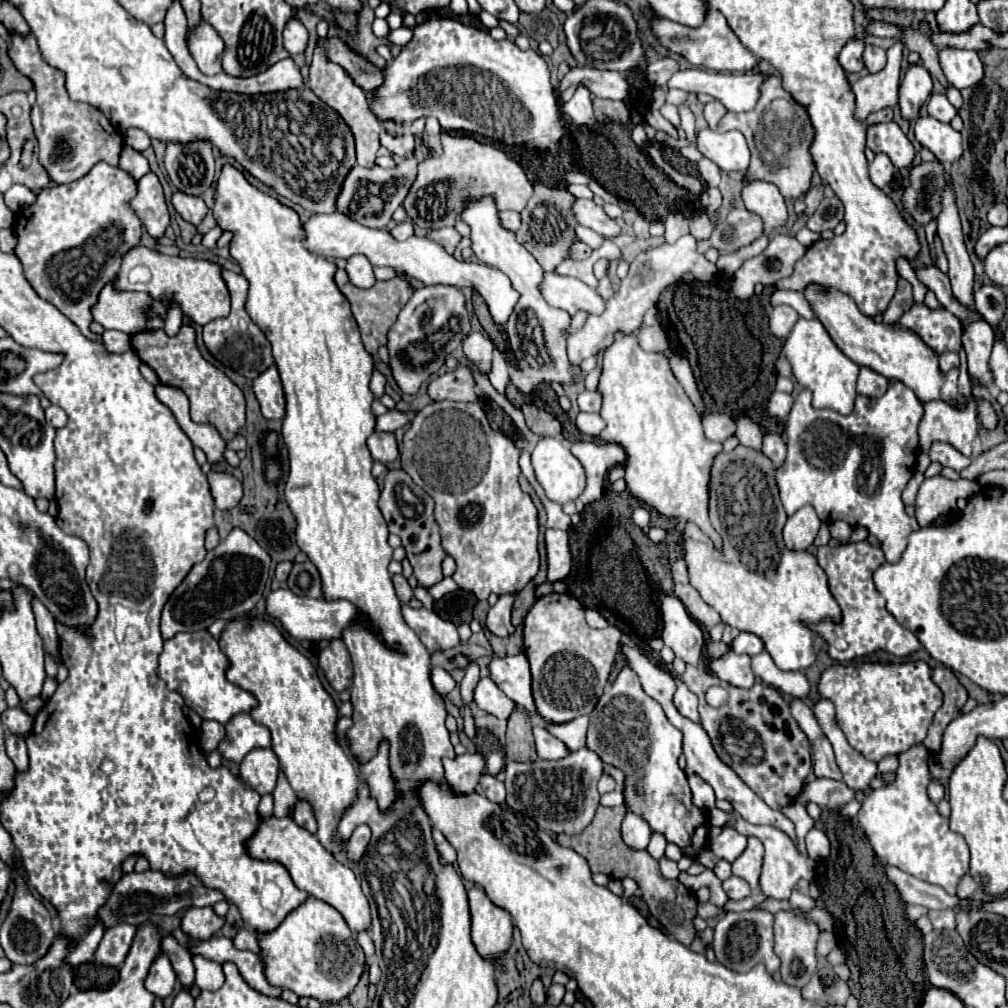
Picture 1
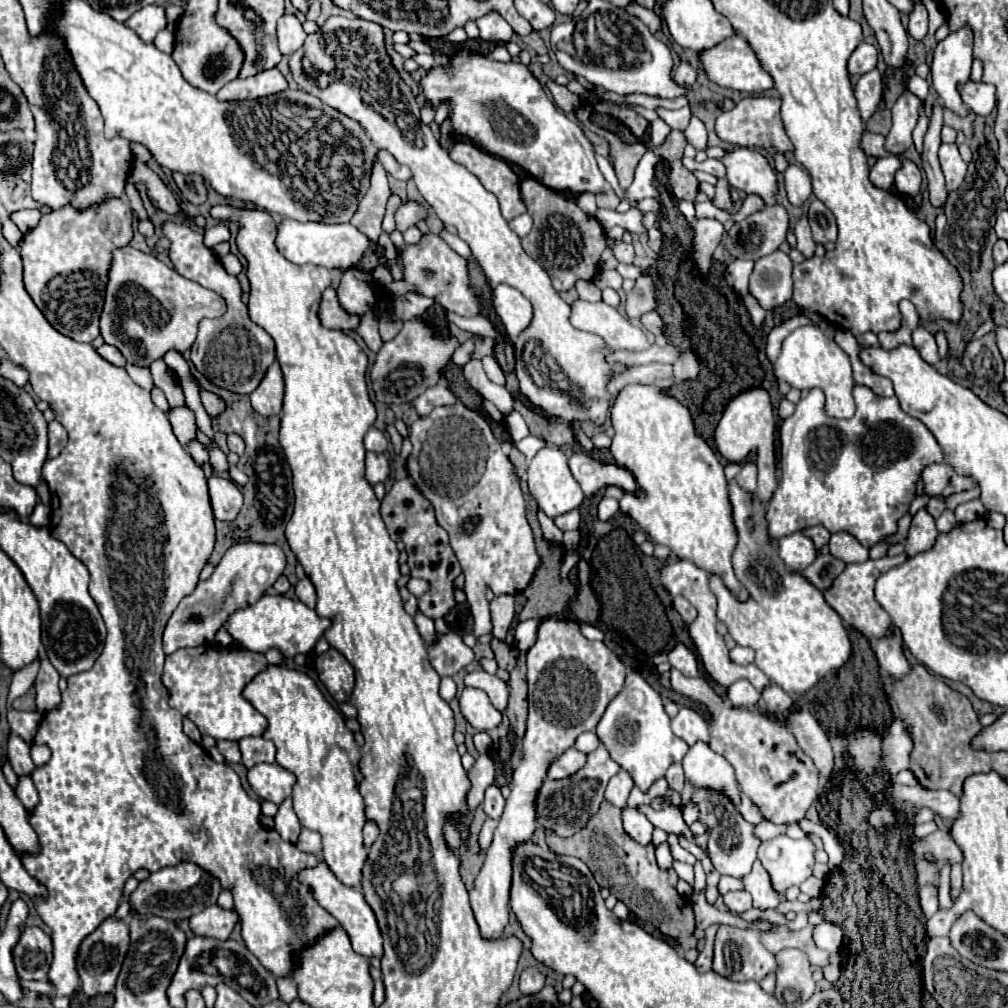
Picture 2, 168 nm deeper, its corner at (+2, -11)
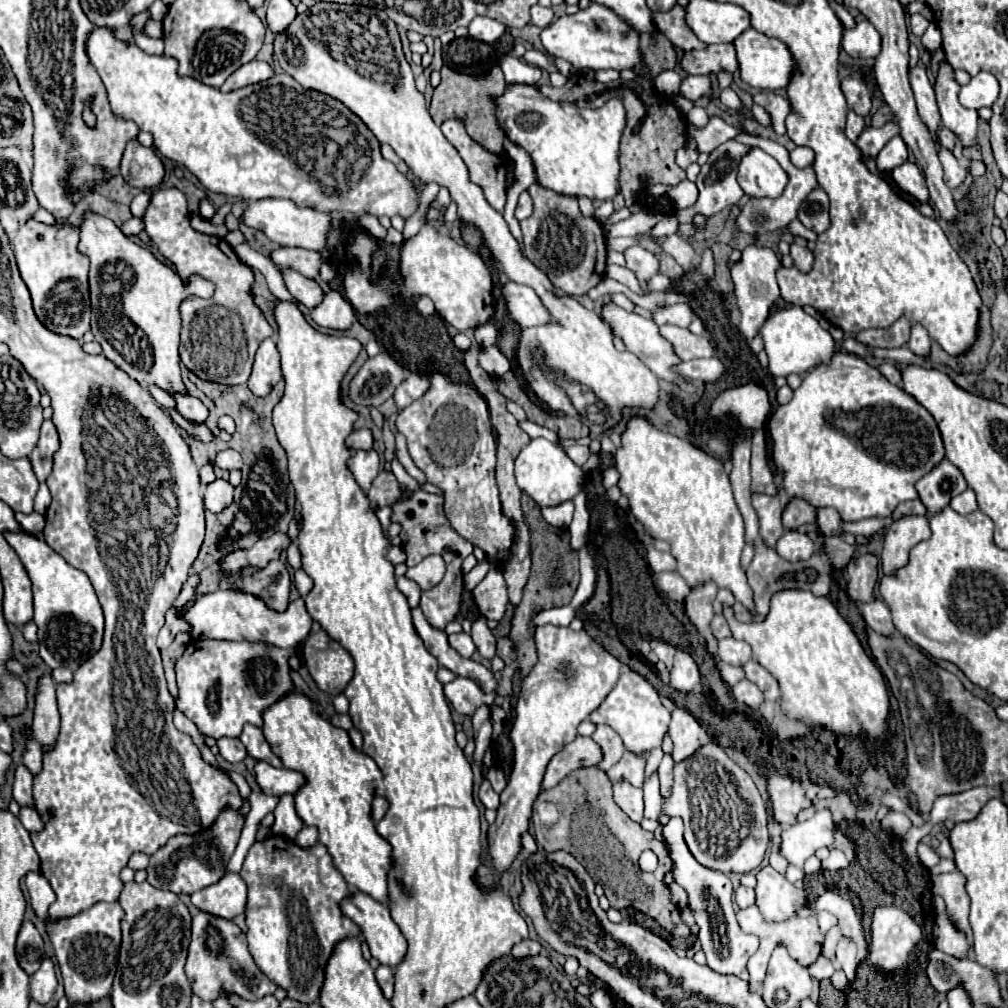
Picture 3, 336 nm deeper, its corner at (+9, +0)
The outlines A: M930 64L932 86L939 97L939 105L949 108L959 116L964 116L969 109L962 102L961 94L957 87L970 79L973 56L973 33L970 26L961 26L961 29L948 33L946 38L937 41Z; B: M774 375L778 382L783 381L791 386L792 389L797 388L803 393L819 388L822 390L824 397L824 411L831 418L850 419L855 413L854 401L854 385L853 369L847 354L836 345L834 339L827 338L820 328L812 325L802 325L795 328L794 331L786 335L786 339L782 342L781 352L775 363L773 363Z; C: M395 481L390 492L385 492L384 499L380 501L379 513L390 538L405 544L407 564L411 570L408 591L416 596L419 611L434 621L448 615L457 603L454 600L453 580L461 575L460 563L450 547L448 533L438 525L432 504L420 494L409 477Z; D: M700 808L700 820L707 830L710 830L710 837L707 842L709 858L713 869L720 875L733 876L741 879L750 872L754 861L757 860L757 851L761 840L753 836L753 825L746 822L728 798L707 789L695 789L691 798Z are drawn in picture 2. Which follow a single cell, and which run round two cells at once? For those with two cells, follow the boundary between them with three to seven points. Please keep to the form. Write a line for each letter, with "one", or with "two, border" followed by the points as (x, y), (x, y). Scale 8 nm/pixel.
A: one
B: one
C: two, border (411, 578), (418, 577), (423, 579), (428, 585), (427, 590), (417, 599)
D: one

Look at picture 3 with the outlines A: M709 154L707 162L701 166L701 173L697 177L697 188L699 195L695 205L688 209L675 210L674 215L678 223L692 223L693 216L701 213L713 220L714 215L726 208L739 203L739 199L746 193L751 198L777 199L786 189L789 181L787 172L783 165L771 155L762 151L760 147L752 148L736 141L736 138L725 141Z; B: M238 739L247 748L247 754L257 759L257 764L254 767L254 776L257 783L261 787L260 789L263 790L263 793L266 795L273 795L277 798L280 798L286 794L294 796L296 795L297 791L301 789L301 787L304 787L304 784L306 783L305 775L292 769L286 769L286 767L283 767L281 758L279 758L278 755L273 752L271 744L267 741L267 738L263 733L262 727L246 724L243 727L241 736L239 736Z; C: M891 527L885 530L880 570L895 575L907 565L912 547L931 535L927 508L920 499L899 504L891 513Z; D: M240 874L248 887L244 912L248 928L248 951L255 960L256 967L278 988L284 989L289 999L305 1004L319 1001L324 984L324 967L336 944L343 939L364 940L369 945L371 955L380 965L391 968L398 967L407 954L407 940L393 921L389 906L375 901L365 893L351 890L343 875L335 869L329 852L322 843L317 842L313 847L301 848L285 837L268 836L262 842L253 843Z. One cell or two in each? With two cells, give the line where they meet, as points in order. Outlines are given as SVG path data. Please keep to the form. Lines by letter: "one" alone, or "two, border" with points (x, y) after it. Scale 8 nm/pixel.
A: two, border (752, 149), (739, 161), (737, 168), (736, 181), (744, 192)
B: two, border (257, 762), (262, 760), (272, 766), (283, 767)
C: two, border (927, 516), (908, 515), (893, 522)
D: two, border (354, 890), (340, 905), (340, 909), (360, 929), (361, 938)

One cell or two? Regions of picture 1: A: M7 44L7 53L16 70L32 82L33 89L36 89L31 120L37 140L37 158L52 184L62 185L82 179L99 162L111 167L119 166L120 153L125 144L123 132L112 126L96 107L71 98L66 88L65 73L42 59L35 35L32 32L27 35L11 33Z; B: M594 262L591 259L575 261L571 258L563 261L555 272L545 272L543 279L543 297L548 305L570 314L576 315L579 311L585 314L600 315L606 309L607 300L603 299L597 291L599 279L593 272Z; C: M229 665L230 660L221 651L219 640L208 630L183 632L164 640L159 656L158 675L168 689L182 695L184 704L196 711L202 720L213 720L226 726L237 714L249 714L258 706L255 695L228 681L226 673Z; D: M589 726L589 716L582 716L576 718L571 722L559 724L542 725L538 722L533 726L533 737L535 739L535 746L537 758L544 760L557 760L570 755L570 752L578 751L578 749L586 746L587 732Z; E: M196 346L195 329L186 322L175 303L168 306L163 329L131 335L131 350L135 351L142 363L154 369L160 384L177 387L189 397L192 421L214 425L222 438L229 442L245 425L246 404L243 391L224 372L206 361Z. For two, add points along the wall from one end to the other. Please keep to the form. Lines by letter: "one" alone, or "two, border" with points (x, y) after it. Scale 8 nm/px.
A: one
B: two, border (555, 272), (577, 277), (595, 290)
C: one
D: two, border (545, 725), (557, 737), (570, 751)
E: two, border (186, 322), (173, 336), (169, 336), (162, 330)

